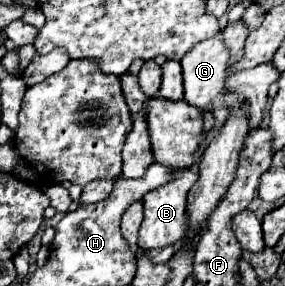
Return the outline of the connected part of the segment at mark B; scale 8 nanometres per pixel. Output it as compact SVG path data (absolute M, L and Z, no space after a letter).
M183 170L183 174L179 174L179 172L175 172L175 174L177 174L177 178L163 184L161 188L145 194L145 198L143 198L145 218L139 228L139 248L141 250L163 248L163 246L175 244L183 238L183 230L187 230L187 194L199 176L195 170Z

